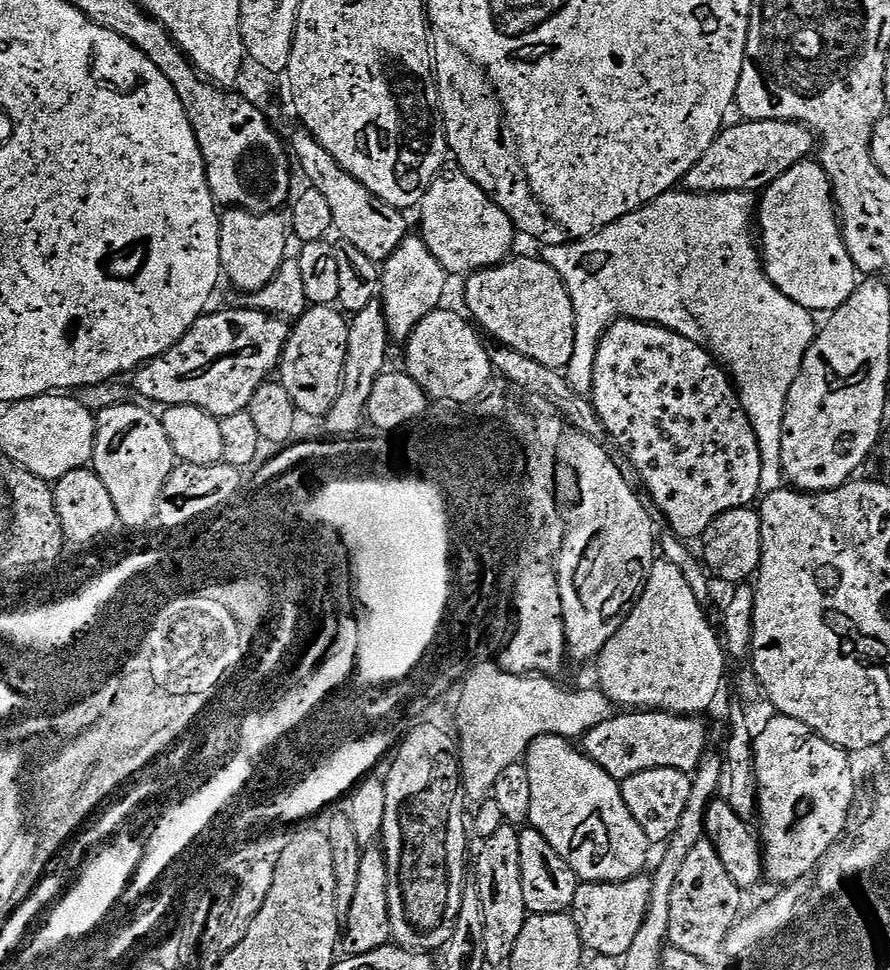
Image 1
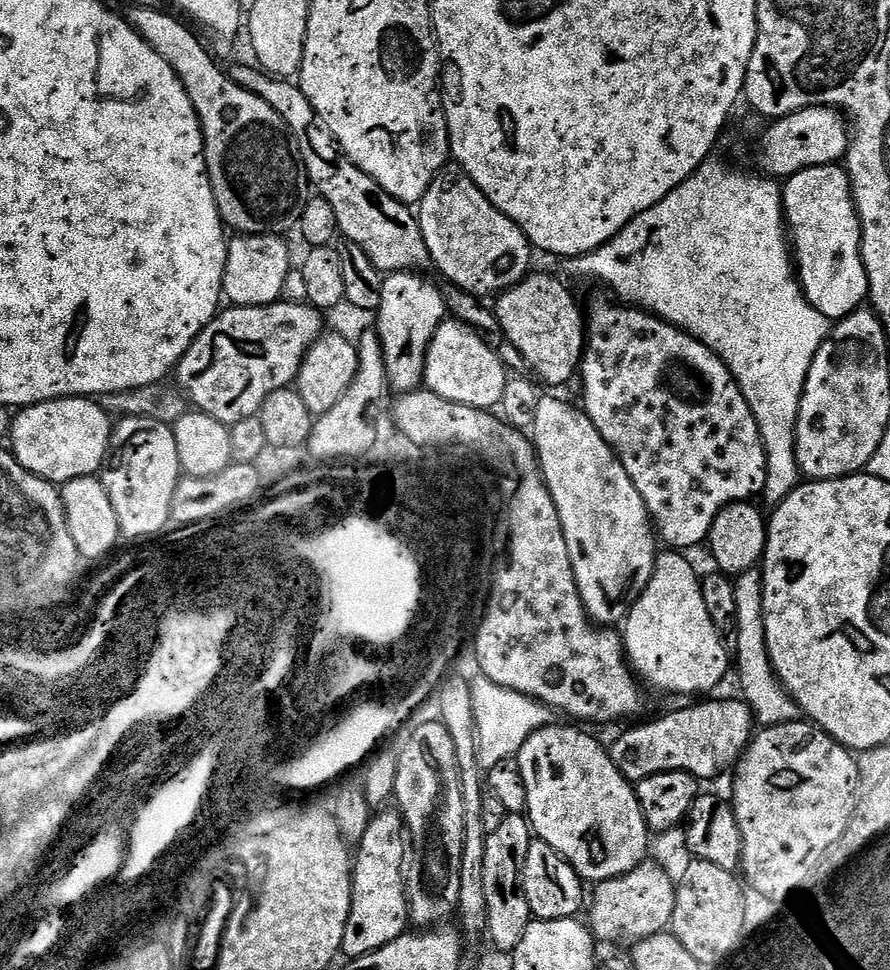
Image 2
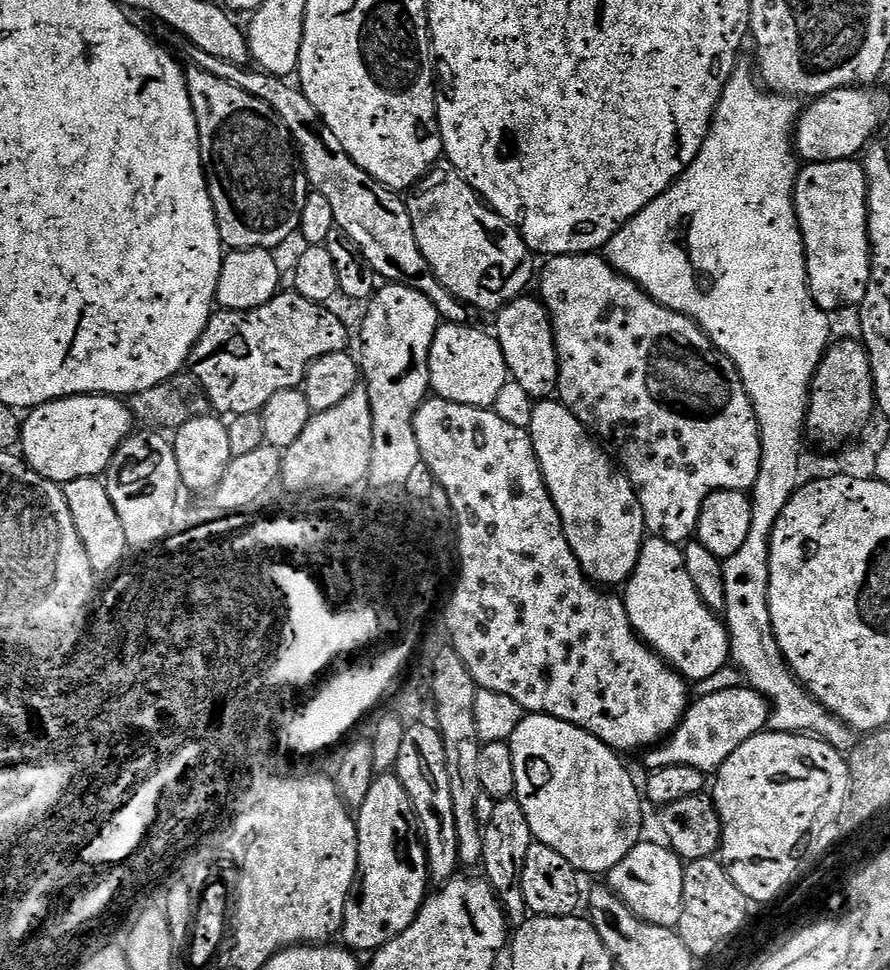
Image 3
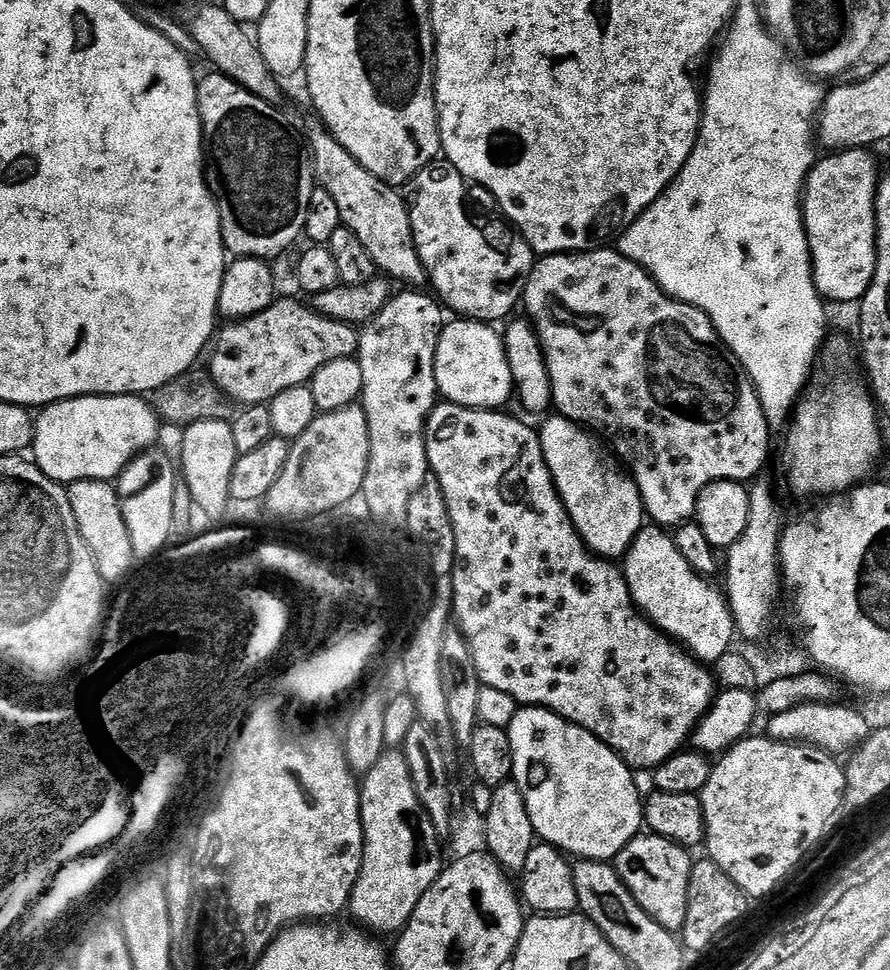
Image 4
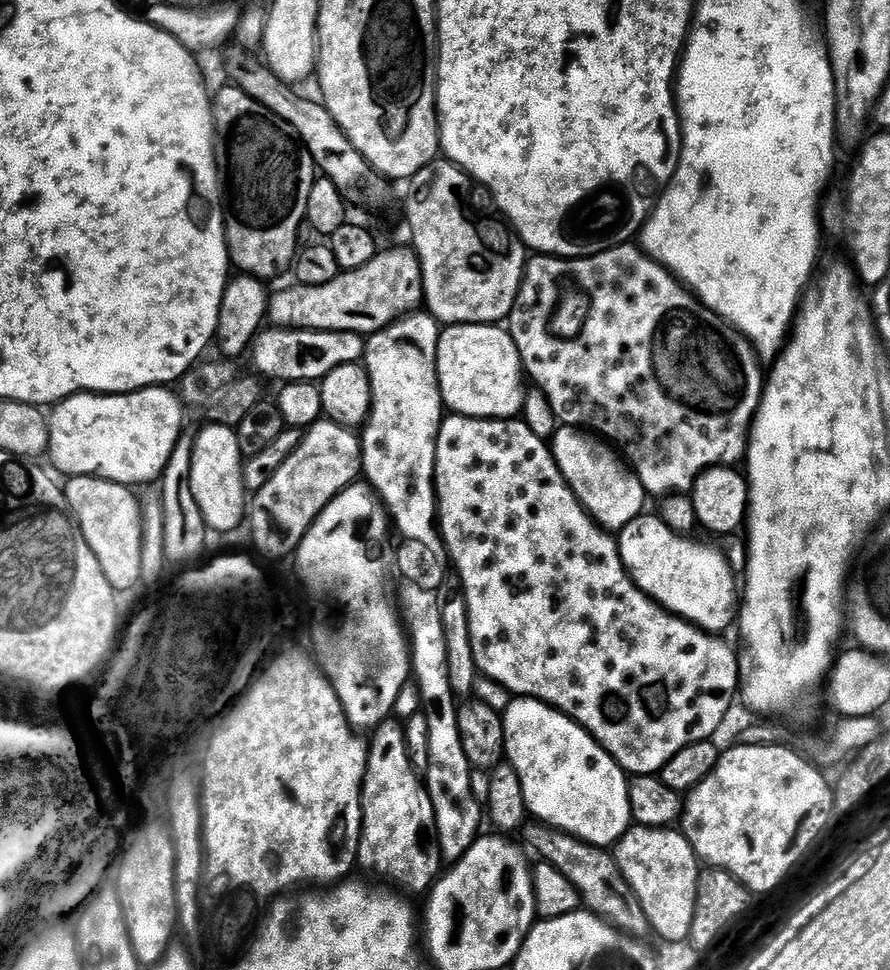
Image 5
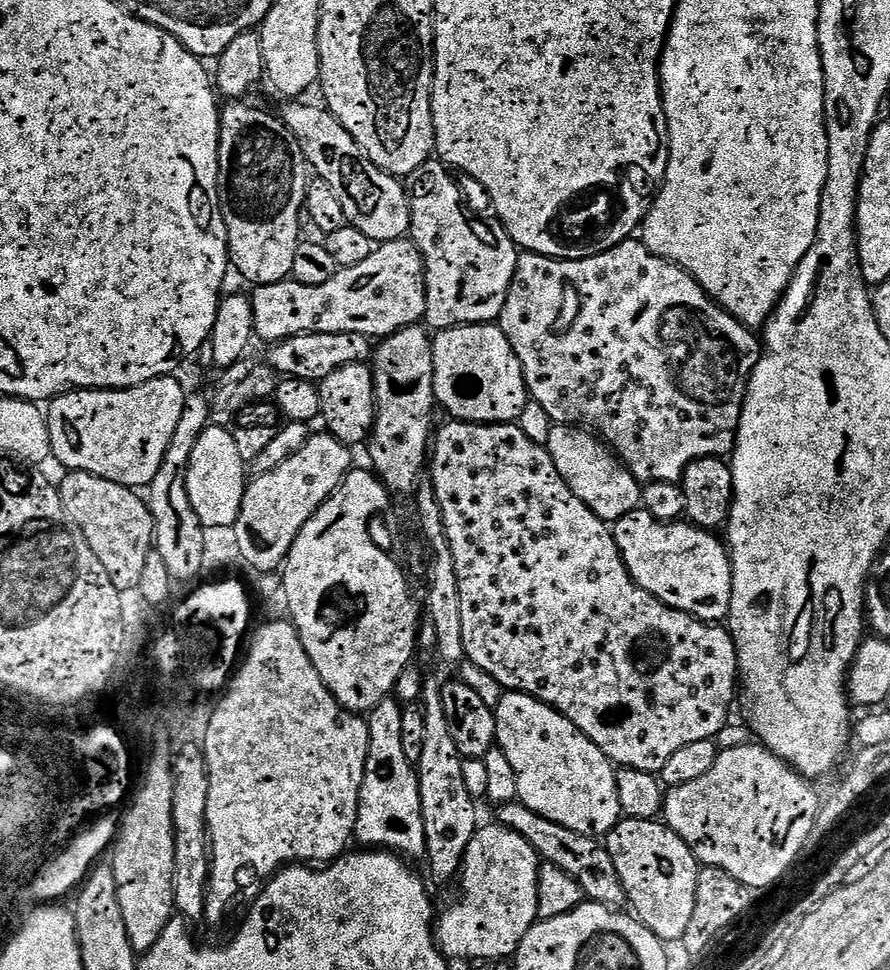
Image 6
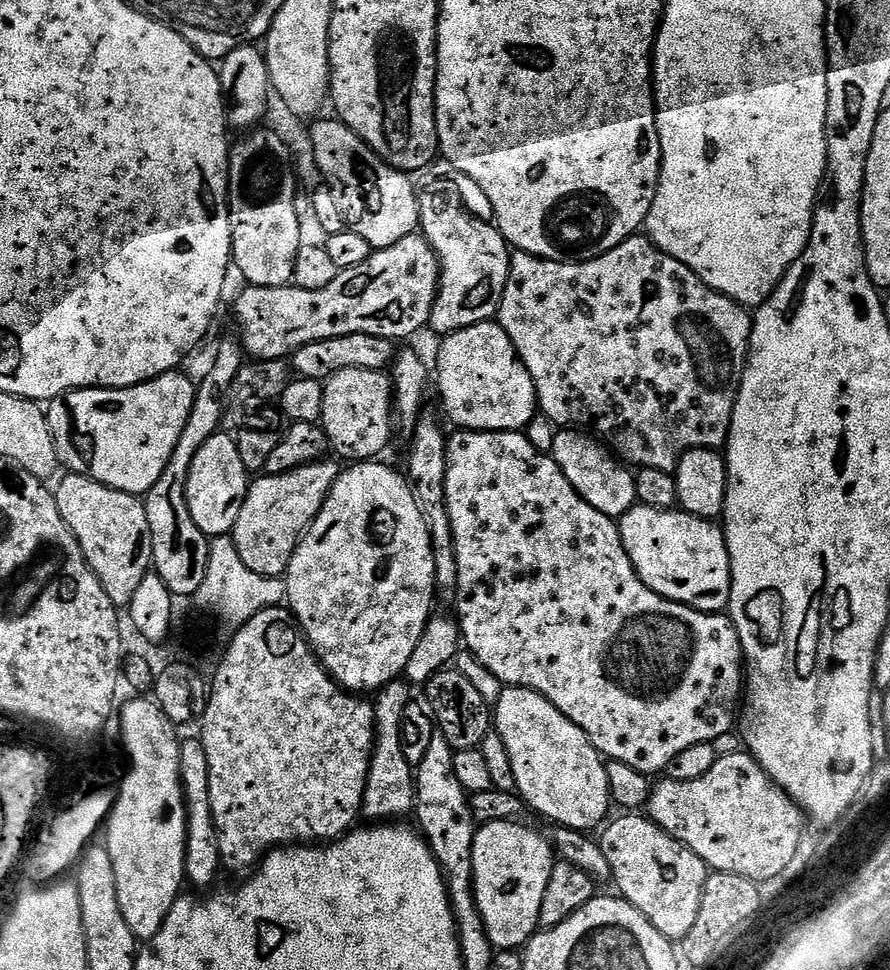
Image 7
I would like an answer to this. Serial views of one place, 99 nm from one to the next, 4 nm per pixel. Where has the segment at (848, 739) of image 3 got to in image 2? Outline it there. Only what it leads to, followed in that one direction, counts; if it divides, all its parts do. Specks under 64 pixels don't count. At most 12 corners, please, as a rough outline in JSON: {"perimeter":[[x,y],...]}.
{"perimeter":[[759,571],[734,580],[734,668],[757,725],[800,707],[776,679]]}

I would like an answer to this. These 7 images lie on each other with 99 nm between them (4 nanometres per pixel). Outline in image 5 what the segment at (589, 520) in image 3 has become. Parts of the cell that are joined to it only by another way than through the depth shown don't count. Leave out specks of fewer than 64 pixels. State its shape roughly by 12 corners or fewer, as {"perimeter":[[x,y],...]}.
{"perimeter":[[560,426],[550,447],[601,528],[645,511],[642,482],[603,439]]}

